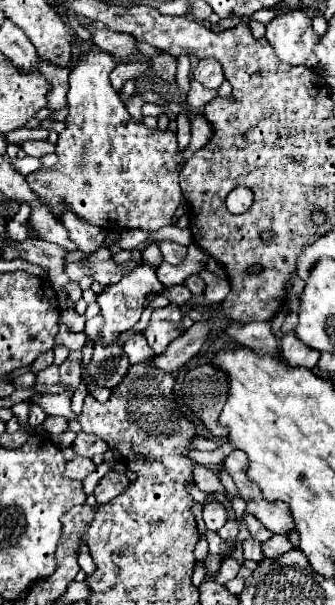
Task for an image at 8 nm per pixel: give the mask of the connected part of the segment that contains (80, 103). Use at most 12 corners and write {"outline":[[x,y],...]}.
{"outline":[[95,45],[69,75],[57,219],[157,231],[183,203],[177,135],[127,113]]}

